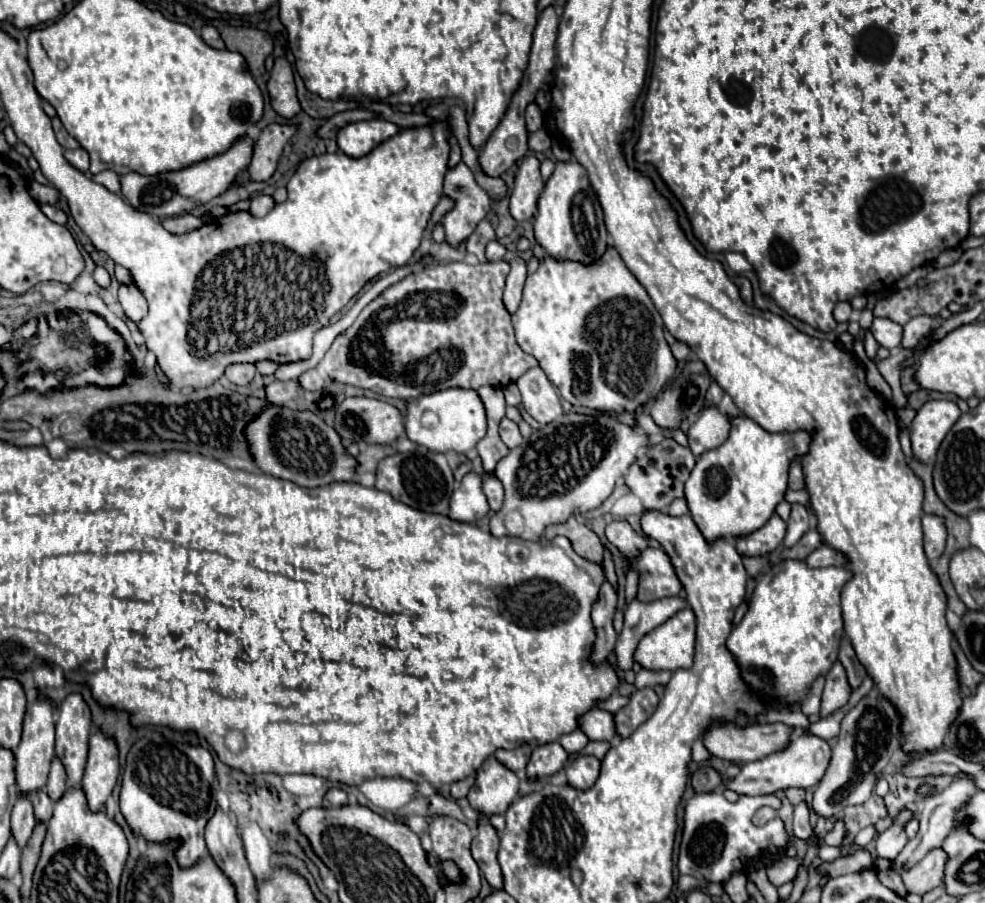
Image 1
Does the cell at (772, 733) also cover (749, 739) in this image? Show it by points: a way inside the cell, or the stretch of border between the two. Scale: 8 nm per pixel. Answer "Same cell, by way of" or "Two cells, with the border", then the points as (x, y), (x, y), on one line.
Same cell, by way of (762, 741)

